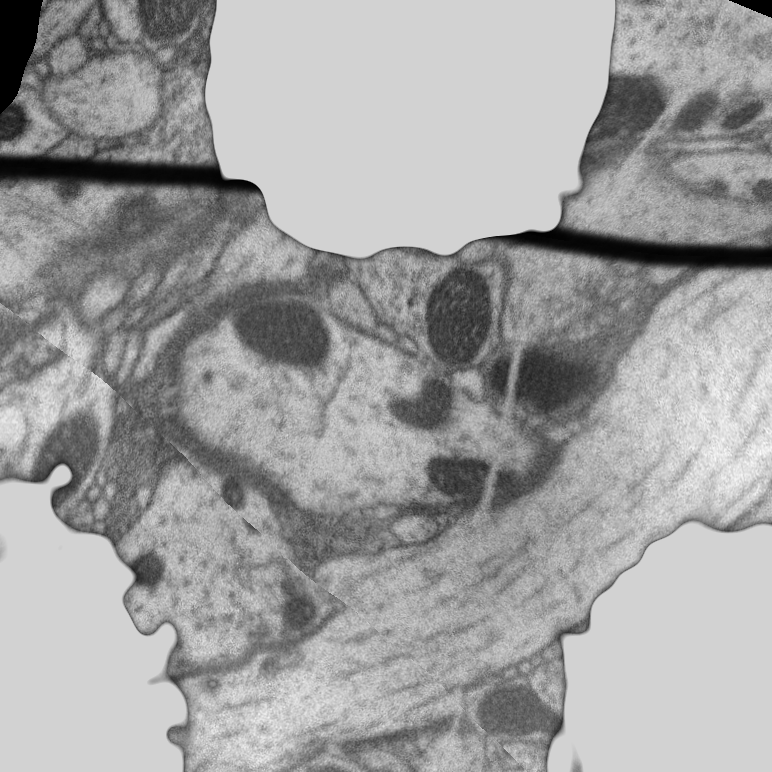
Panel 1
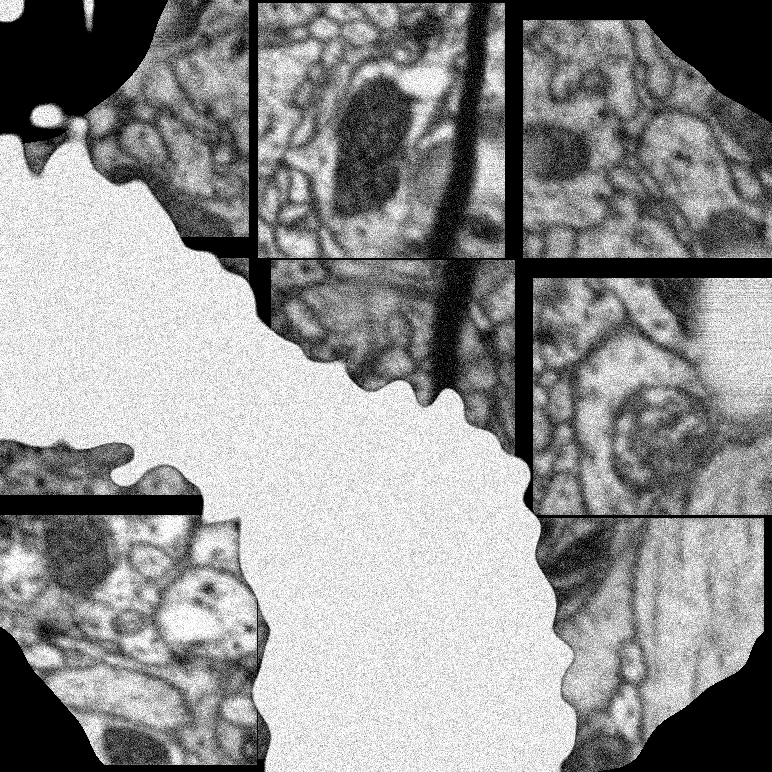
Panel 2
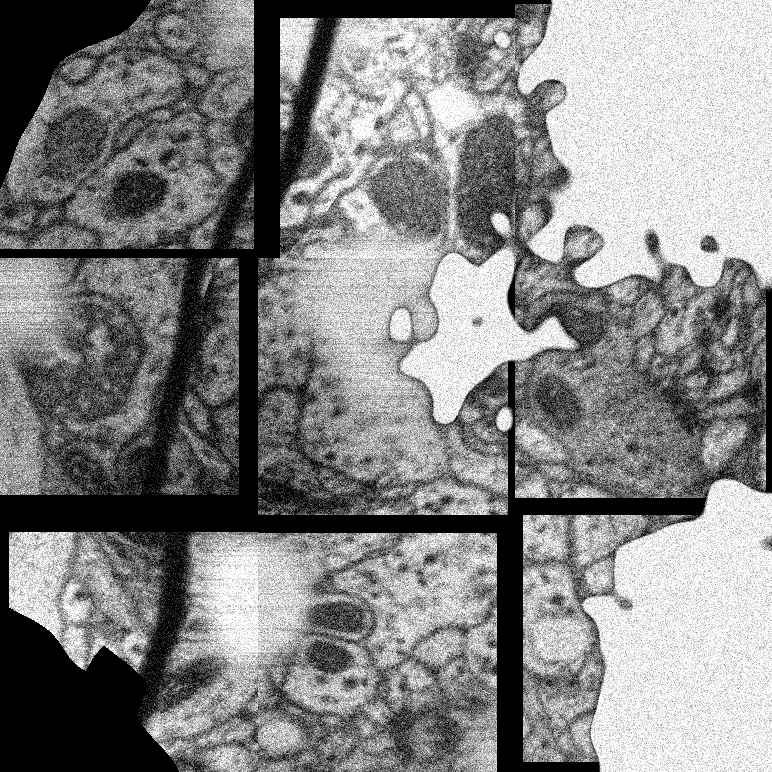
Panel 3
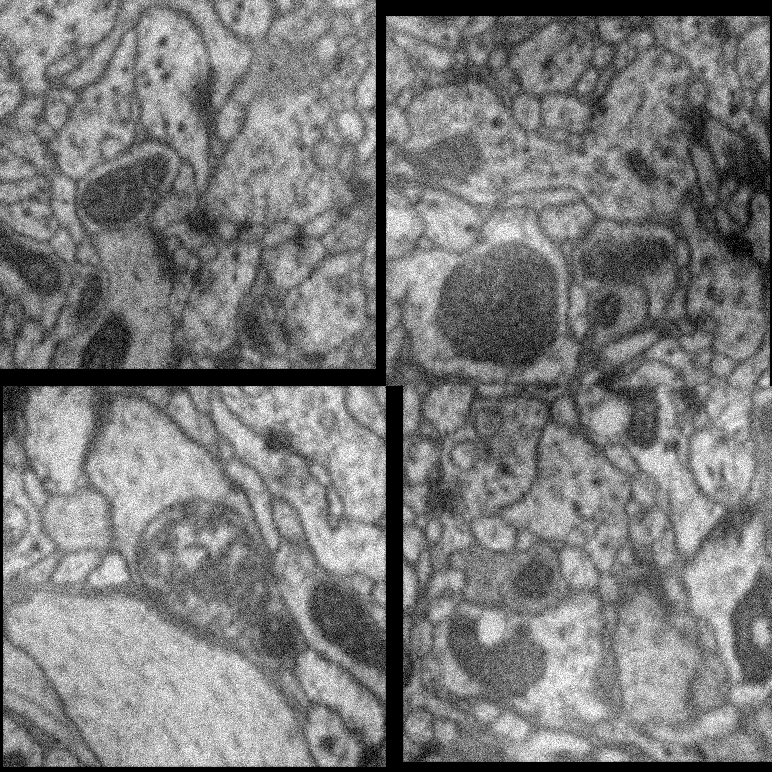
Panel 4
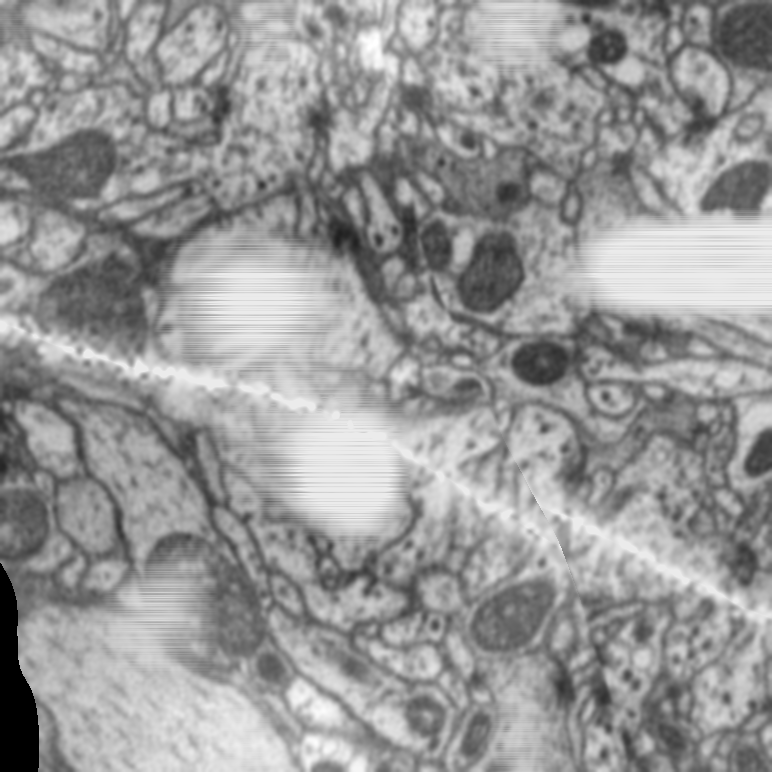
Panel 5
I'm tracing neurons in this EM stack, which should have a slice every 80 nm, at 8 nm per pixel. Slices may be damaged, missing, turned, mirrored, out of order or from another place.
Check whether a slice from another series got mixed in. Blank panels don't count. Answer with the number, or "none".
1

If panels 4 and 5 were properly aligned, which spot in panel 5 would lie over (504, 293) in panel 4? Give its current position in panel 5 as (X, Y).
(88, 303)

